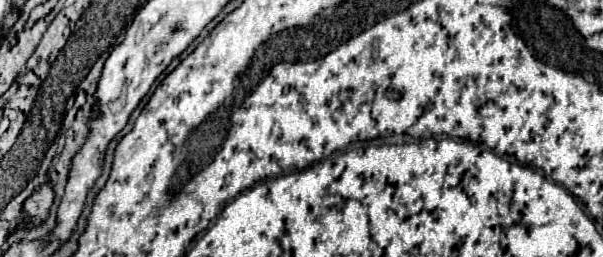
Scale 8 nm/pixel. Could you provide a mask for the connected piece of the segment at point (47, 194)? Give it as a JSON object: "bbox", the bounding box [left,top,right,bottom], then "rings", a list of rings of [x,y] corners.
{"bbox":[23,180,53,224],"rings":[[[47,180],[37,192],[31,194],[31,198],[27,198],[23,206],[23,212],[29,216],[29,224],[41,224],[47,218],[51,202],[53,202],[53,190]]]}

